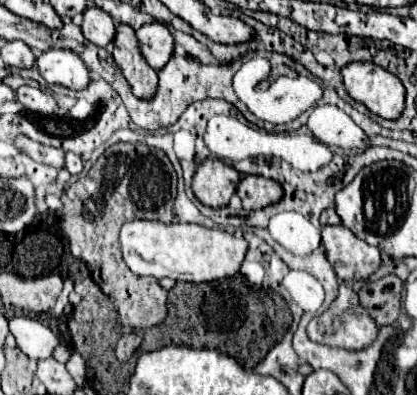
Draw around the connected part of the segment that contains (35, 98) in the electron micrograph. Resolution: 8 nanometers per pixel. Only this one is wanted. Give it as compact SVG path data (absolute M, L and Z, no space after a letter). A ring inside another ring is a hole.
M19 87L17 89L17 101L29 109L29 111L35 111L35 113L41 113L41 115L53 115L55 109L57 109L57 103L53 99L53 95L49 93L43 93L41 89L37 87Z

